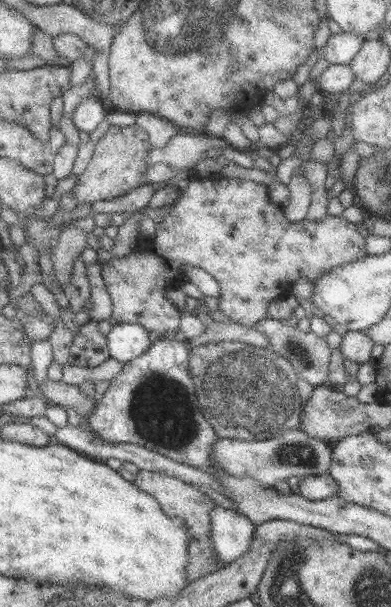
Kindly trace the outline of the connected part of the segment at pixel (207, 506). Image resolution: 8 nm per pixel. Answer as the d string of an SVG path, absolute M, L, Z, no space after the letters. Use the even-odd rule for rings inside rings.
M138 470L135 473L133 484L140 490L151 495L161 507L166 517L184 520L188 531L188 569L186 584L190 584L203 576L214 572L217 559L214 549L210 545L210 509L215 508L214 500L207 494L201 493L197 486L188 485L178 478L172 478L158 471Z

